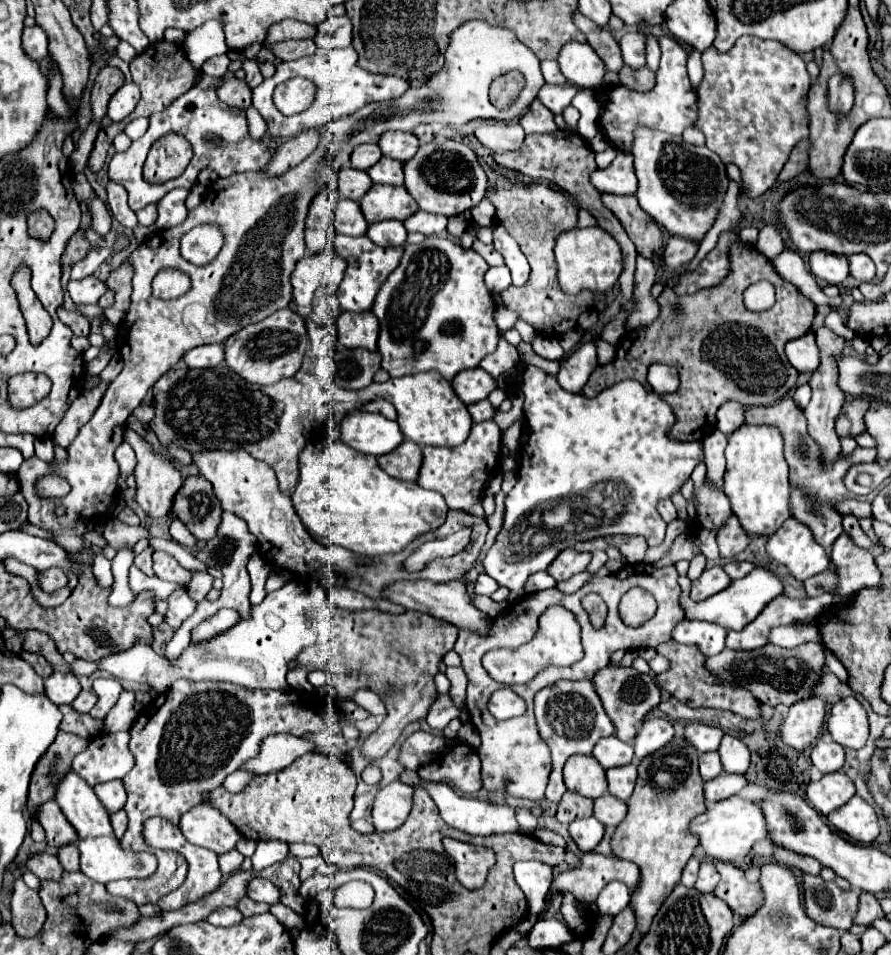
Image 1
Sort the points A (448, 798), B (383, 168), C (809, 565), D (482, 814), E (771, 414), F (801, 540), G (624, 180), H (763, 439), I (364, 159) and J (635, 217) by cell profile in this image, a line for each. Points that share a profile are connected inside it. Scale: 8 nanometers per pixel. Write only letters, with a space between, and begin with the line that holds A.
A D
B
C F
E
G
H
I
J

